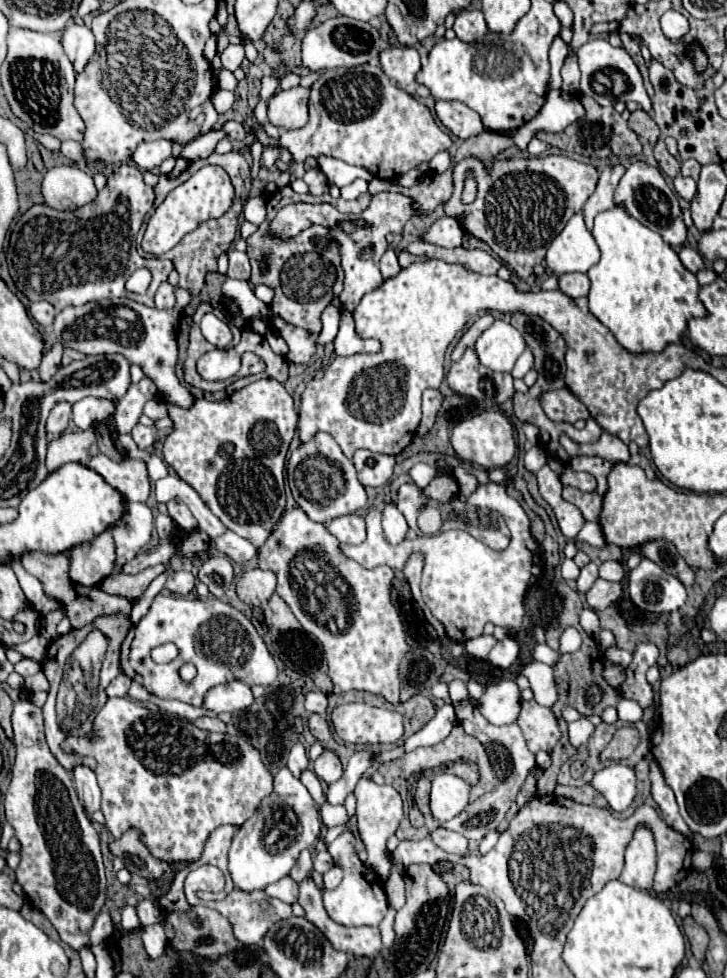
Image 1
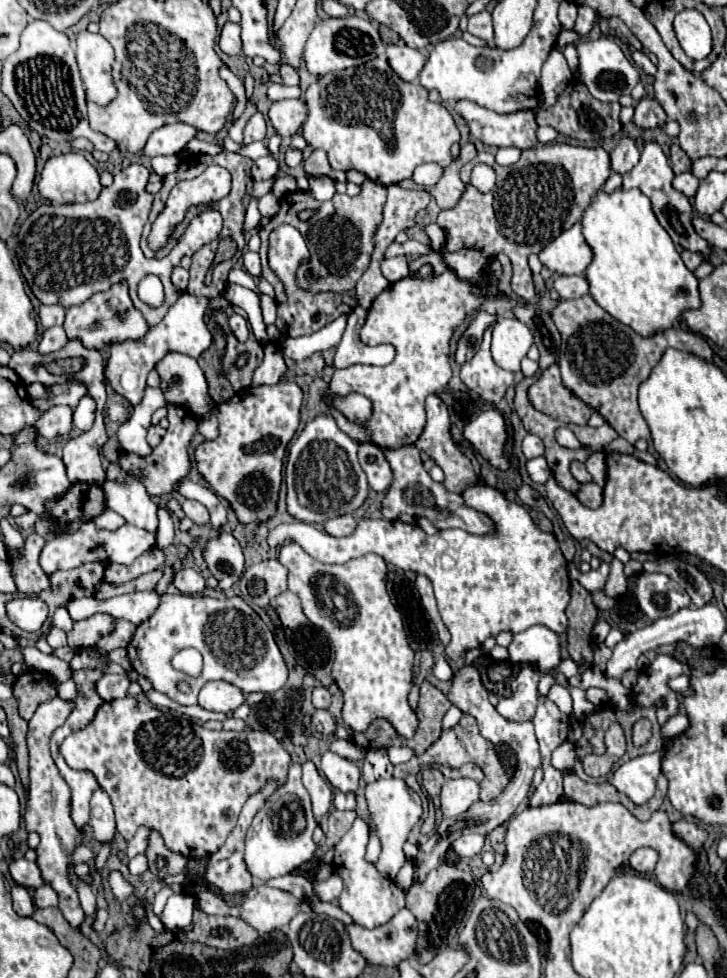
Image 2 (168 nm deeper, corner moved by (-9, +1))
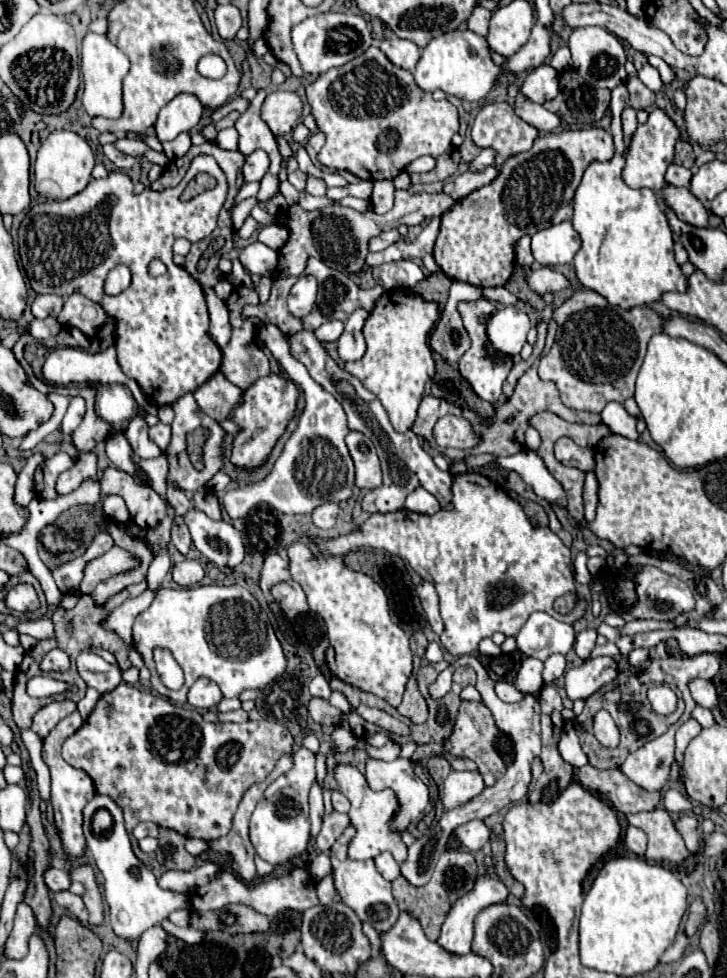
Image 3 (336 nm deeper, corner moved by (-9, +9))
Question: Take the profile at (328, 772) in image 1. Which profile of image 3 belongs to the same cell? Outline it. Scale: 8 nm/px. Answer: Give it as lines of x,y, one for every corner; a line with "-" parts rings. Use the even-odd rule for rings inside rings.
338,764
336,766
336,780
338,780
338,790
350,800
348,818
350,818
350,824
356,828
356,834
348,844
348,858
368,860
368,858
376,858
380,852
388,850
388,852
392,852
394,860
398,864
402,864
408,856
406,844
402,842
400,832
390,828
390,820
394,818
396,810
400,808
400,804
396,802
396,794
392,794
392,790
382,790
382,794
374,792
368,786
364,774
350,764

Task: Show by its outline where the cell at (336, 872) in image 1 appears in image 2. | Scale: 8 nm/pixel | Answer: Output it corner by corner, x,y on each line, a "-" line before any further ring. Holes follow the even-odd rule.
332,874
326,882
322,884
314,884
314,892
320,900
326,900
326,902
332,902
340,896
340,892
344,890
344,882
338,874

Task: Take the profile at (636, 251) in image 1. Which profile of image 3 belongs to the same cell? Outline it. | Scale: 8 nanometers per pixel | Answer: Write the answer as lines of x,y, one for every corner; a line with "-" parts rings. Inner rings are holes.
620,84
612,90
610,102
610,132
614,136
616,154
612,160
592,162
584,170
582,182
574,194
572,226
582,240
580,250
574,256
578,282
584,288
602,294
614,306
634,308
660,300
666,290
684,292
686,278
674,260
672,230
656,194
648,188
634,190
622,182
626,142
620,126
620,114
626,104
628,90
624,84

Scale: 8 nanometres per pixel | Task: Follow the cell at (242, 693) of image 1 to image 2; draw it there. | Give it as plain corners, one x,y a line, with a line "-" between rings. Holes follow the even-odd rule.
206,682
198,694
198,704
212,712
234,712
246,702
246,694
230,682

